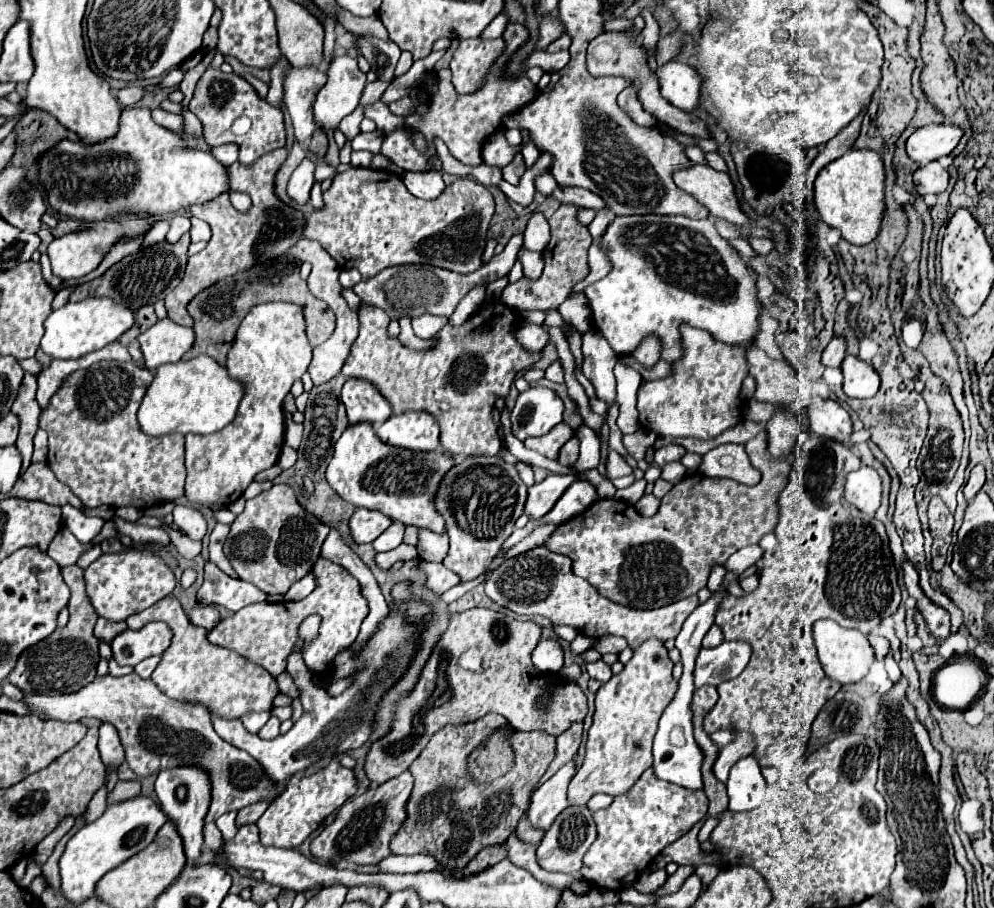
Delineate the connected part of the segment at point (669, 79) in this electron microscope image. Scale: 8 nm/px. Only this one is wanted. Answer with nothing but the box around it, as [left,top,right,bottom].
[655,61,701,111]

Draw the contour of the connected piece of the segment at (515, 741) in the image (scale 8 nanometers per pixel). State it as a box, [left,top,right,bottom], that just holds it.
[389,713,555,875]

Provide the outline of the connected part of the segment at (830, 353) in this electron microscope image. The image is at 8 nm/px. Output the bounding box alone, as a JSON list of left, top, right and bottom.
[821,337,845,367]

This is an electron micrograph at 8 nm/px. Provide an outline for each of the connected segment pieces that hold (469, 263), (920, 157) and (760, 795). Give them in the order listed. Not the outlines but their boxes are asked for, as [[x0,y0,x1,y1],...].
[[303,167,495,279],[907,125,963,165],[727,755,765,811]]

